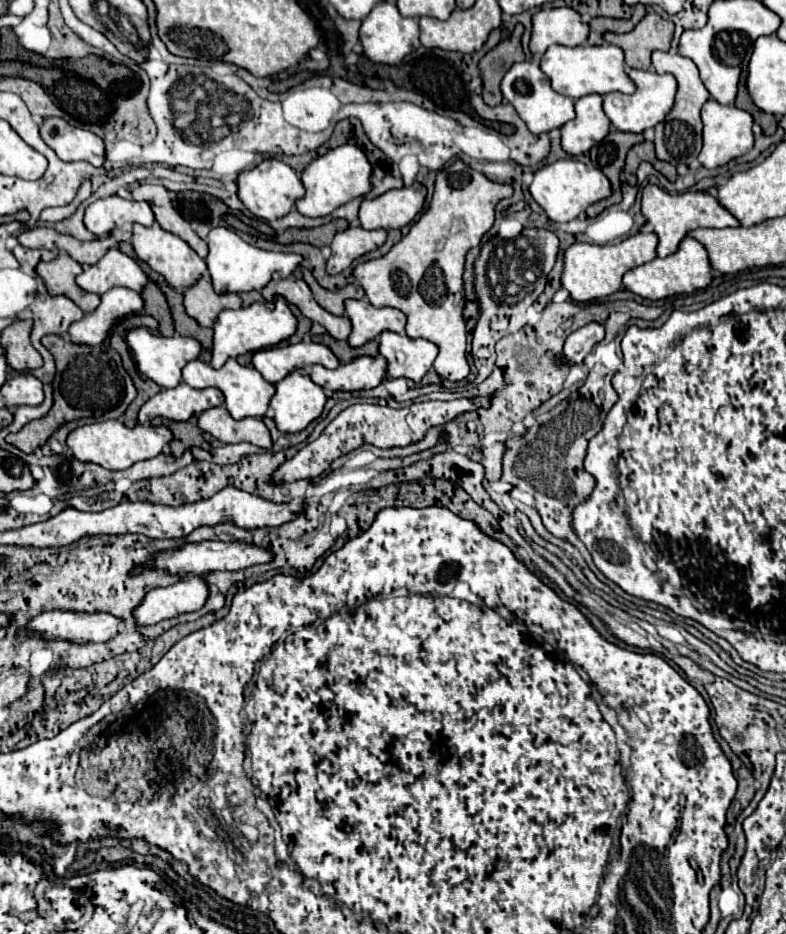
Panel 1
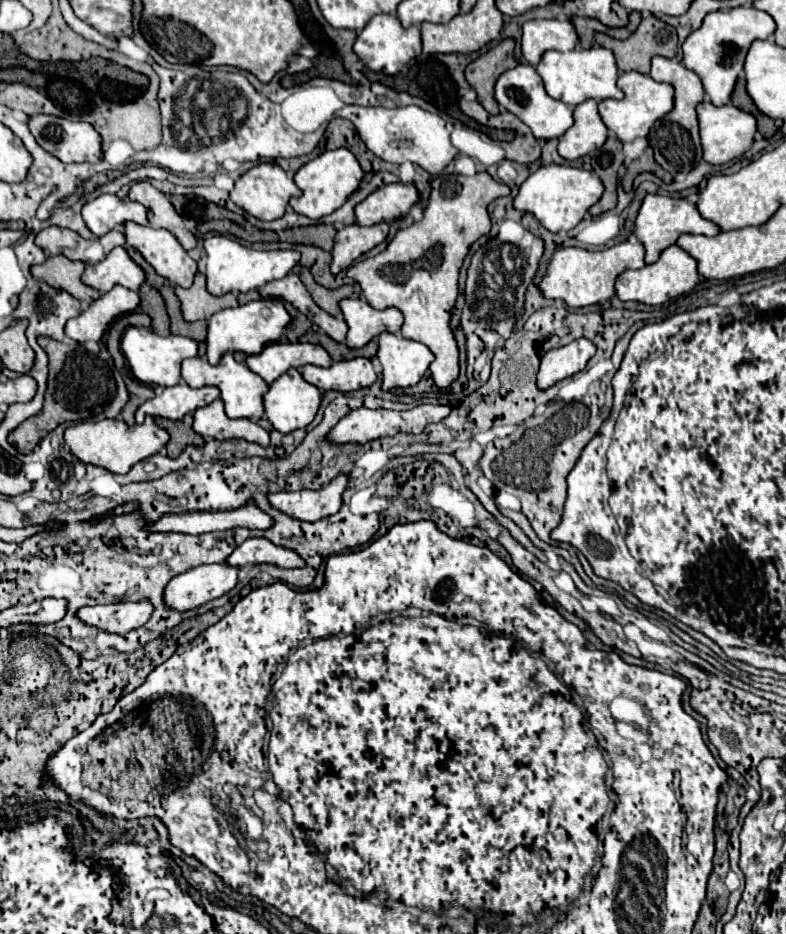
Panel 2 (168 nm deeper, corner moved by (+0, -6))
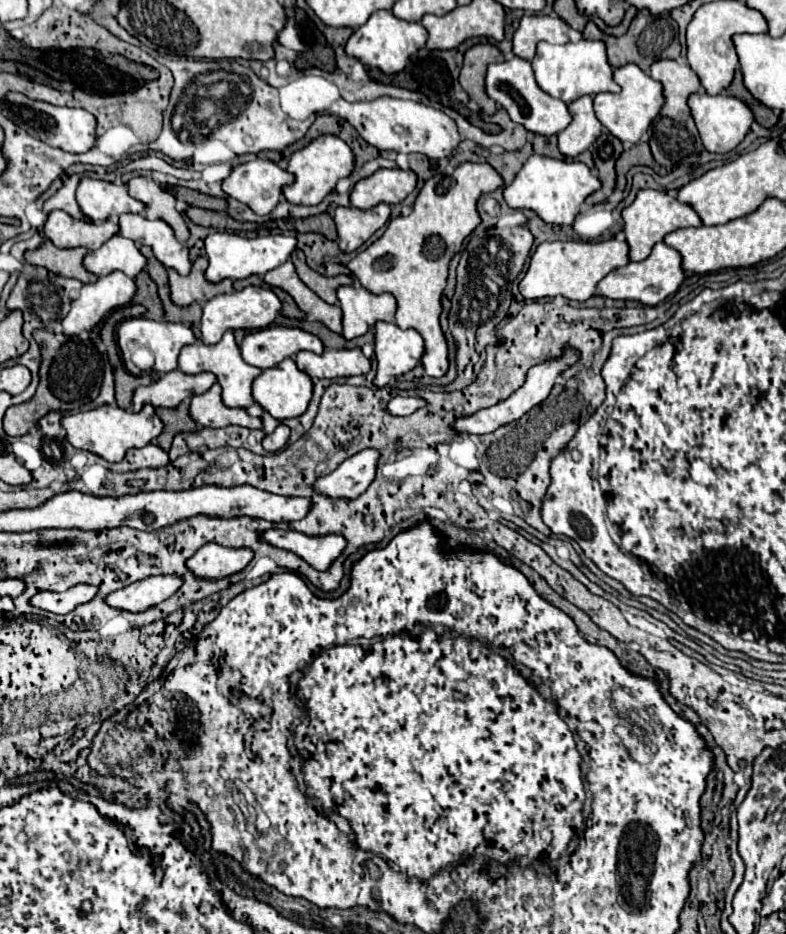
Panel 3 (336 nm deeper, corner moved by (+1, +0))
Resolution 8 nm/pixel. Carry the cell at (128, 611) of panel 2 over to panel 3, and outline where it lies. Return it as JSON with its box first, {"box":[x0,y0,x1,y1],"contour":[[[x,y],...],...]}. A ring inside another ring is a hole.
{"box":[105,574,183,612],"contour":[[[177,574],[169,576],[149,576],[139,582],[133,582],[121,590],[115,590],[105,598],[109,606],[119,608],[119,610],[129,610],[129,612],[143,612],[149,606],[155,606],[169,596],[173,596],[183,584],[183,578]]]}

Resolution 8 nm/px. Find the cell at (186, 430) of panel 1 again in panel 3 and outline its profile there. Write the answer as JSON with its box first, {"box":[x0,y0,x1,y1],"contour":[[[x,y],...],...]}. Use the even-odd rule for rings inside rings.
{"box":[157,402,197,450],"contour":[[[181,402],[177,408],[157,408],[157,416],[161,418],[161,422],[165,424],[163,432],[159,434],[157,442],[163,450],[169,450],[171,440],[175,434],[179,432],[193,432],[197,430],[195,420],[189,416],[189,402]]]}

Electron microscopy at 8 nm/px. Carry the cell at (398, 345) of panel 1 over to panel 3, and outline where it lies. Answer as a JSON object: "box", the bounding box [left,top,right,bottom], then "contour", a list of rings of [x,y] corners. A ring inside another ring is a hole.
{"box":[373,322,425,388],"contour":[[[391,322],[375,324],[375,356],[377,356],[377,374],[373,384],[377,388],[387,386],[391,378],[397,378],[413,370],[425,350],[423,338],[413,328],[399,328]]]}

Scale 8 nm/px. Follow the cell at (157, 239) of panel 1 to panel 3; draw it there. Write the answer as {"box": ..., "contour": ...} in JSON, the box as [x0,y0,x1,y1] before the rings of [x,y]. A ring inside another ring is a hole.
{"box":[119,214,191,276],"contour":[[[121,214],[119,216],[119,234],[133,242],[139,242],[139,244],[151,244],[157,260],[165,268],[173,268],[181,276],[189,274],[189,270],[191,270],[189,250],[175,238],[175,234],[167,222],[147,220],[139,214]]]}

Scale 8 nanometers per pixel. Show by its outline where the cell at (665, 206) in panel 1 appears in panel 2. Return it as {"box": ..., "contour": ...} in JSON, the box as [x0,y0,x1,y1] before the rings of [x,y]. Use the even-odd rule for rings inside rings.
{"box":[634,194,720,264],"contour":[[[646,194],[646,198],[642,200],[638,218],[636,218],[634,234],[646,246],[646,264],[652,264],[652,262],[656,262],[660,258],[660,254],[668,246],[676,244],[680,234],[716,236],[716,234],[720,234],[720,228],[712,220],[702,218],[698,208],[694,204],[690,204],[688,200],[684,200],[684,198],[670,198],[670,196],[662,196],[662,194]]]}

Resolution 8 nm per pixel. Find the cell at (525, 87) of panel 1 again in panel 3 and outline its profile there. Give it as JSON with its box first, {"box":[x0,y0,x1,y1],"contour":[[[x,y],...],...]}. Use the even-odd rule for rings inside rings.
{"box":[485,58,571,136],"contour":[[[513,58],[507,62],[499,62],[499,64],[489,64],[487,74],[485,74],[485,92],[489,94],[491,100],[495,100],[495,104],[503,106],[511,120],[525,126],[529,132],[541,134],[541,136],[553,136],[559,134],[561,130],[565,130],[571,122],[571,114],[567,110],[567,104],[545,94],[533,76],[533,68],[531,62],[523,60],[523,58]]]}

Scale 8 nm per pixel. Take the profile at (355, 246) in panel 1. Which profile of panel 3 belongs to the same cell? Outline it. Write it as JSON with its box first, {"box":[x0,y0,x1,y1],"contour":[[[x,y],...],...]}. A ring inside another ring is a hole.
{"box":[333,204,389,252],"contour":[[[377,204],[369,210],[339,206],[333,218],[339,232],[339,248],[343,252],[353,252],[389,220],[389,206]]]}

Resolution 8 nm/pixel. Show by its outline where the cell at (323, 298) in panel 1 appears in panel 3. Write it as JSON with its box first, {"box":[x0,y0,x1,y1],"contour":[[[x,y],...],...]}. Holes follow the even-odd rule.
{"box":[291,250,353,304],"contour":[[[295,250],[295,252],[291,254],[291,262],[295,264],[299,278],[301,278],[315,294],[321,294],[321,298],[325,298],[325,302],[329,302],[329,304],[337,304],[337,288],[339,288],[339,286],[353,282],[353,278],[351,278],[351,276],[345,276],[345,274],[327,278],[327,276],[321,276],[319,272],[311,270],[311,268],[305,264],[305,254],[303,254],[301,250]]]}

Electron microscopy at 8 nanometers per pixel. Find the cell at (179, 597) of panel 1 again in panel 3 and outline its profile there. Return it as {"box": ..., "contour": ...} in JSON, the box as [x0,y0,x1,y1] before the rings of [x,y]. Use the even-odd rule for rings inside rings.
{"box":[187,542,253,578],"contour":[[[215,542],[205,544],[189,558],[187,566],[201,578],[225,578],[241,572],[253,558],[251,548],[227,548]]]}

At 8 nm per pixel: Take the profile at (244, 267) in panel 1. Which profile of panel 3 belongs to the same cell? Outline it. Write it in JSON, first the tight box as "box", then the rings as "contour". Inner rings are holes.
{"box":[205,232,297,282],"contour":[[[213,232],[205,240],[205,250],[209,258],[209,266],[205,276],[209,282],[221,282],[223,278],[239,280],[247,276],[263,276],[265,272],[281,266],[287,262],[291,252],[295,250],[297,240],[293,236],[257,236],[257,238],[245,238],[233,232]]]}

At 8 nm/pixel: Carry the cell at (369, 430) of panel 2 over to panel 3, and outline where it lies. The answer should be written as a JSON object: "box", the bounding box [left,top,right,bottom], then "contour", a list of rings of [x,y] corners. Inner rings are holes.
{"box":[389,396,425,416],"contour":[[[395,396],[389,402],[389,412],[397,414],[397,416],[409,416],[413,414],[417,408],[425,406],[425,400],[421,398],[405,398],[405,396]]]}

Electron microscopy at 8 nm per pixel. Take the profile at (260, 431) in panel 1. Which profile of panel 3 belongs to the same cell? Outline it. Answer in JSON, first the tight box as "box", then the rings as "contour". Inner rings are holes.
{"box":[191,382,263,430],"contour":[[[215,382],[205,394],[191,398],[191,418],[207,428],[225,428],[231,424],[249,430],[263,428],[261,418],[253,418],[245,408],[229,408],[221,402],[221,386]]]}

